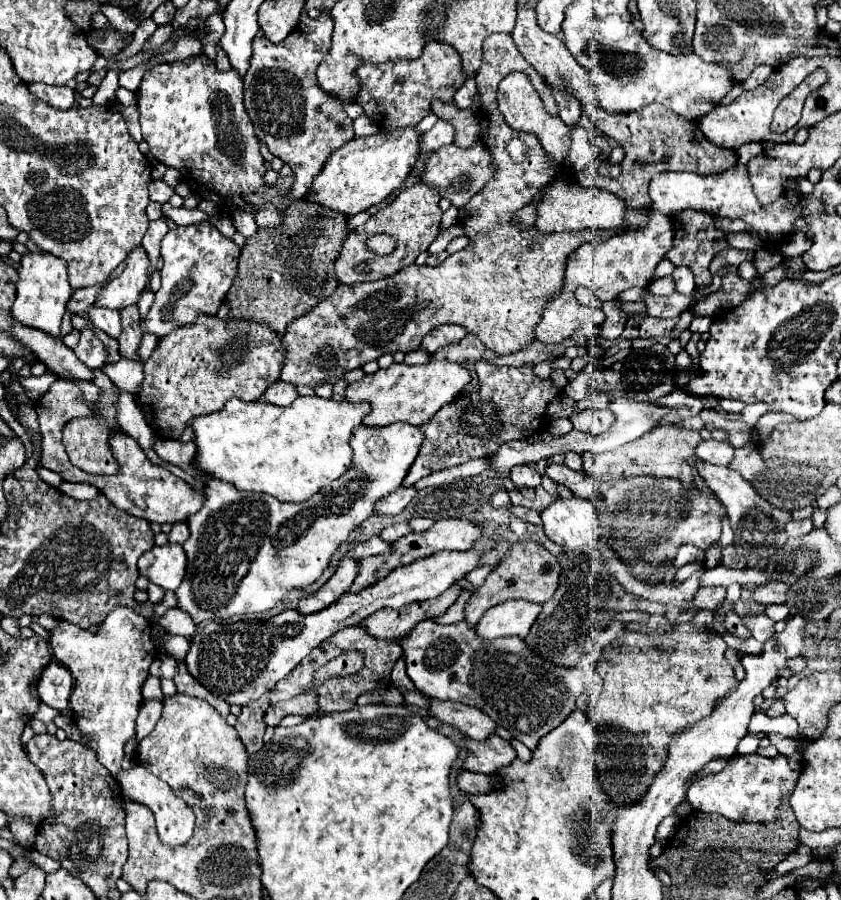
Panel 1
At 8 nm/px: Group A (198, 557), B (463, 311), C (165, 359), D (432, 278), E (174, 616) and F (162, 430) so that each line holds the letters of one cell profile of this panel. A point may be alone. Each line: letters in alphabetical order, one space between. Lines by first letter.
A
B D
C F
E

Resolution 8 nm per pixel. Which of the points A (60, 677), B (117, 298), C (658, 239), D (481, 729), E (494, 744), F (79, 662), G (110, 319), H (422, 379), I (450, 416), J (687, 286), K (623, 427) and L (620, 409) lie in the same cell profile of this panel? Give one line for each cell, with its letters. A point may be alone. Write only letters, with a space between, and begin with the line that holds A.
A
B
C
D
E
F
G
H
I
J
K L

